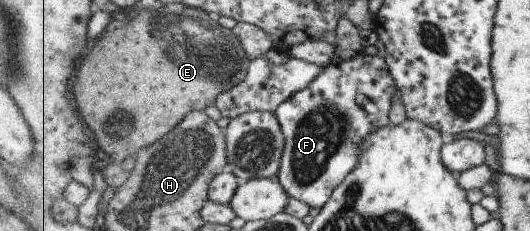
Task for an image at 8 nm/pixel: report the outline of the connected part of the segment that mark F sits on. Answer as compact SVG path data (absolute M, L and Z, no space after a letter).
M360 55L347 61L334 60L327 65L307 88L285 100L277 108L286 144L280 174L277 179L289 197L303 201L309 207L323 209L332 199L333 192L357 169L362 158L362 145L391 122L393 96L397 92L389 64L384 58Z

